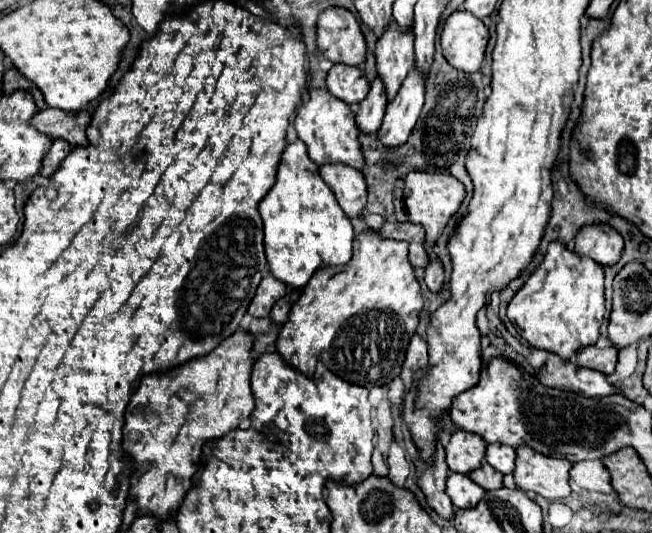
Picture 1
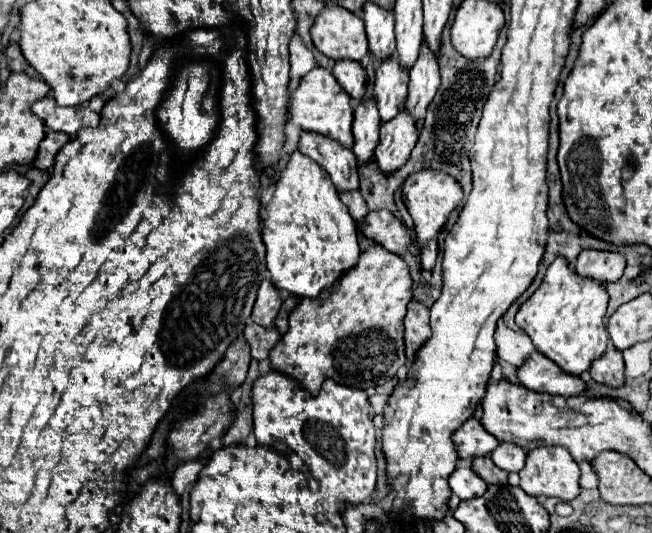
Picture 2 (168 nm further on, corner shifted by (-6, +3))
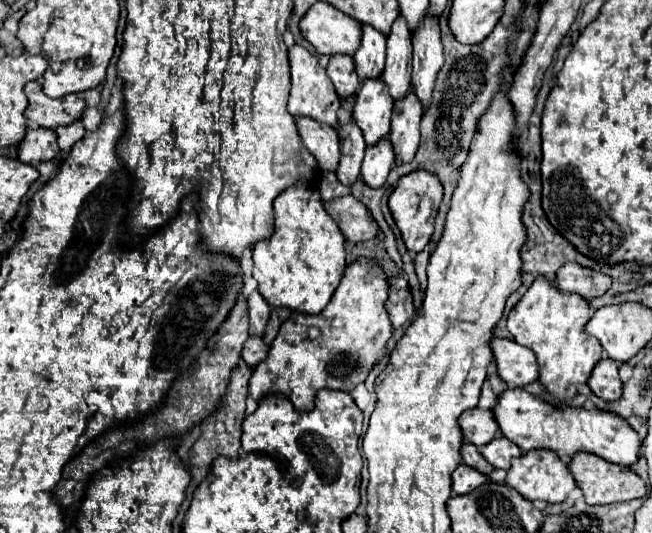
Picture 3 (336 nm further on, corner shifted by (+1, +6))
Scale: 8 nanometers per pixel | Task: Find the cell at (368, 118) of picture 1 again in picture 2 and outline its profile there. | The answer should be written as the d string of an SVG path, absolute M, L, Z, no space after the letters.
M369 98L361 102L355 108L355 120L353 120L353 152L357 158L357 164L369 164L373 160L373 150L379 144L379 112L375 106L375 100Z

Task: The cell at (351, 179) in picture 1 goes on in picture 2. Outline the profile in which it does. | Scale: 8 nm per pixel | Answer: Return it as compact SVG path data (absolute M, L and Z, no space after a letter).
M301 132L299 152L315 160L327 174L337 190L357 190L359 174L355 154L349 148L343 148L337 140L323 136L319 132Z

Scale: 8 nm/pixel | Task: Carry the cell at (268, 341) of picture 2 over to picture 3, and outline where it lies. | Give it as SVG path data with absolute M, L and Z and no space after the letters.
M250 337L242 349L242 359L250 365L256 367L260 361L264 361L268 353L268 345L264 345L262 337Z

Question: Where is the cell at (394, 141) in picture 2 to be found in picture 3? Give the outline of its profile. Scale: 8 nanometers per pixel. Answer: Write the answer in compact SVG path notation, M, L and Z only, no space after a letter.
M382 137L376 145L366 149L364 163L362 163L362 179L370 187L382 187L386 183L386 177L390 169L394 167L396 153L392 149L392 141L388 137Z

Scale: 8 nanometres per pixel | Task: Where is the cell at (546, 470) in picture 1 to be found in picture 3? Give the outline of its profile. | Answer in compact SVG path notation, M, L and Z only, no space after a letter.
M532 449L516 457L516 461L512 461L512 467L508 469L506 483L528 501L544 499L548 503L562 503L568 497L568 493L576 487L568 465L550 449Z

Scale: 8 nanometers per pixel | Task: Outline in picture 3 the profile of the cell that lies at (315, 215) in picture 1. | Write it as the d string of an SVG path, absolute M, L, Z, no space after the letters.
M296 181L274 199L274 217L276 217L276 223L274 223L272 235L254 245L254 279L258 281L258 291L272 307L290 307L290 309L312 313L312 315L320 313L328 305L332 293L336 291L344 275L346 239L342 231L338 229L336 221L324 209L320 191L316 189L316 185L308 181Z

